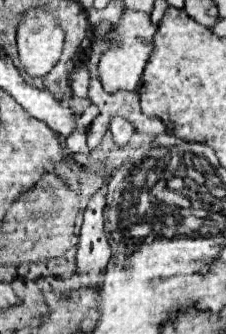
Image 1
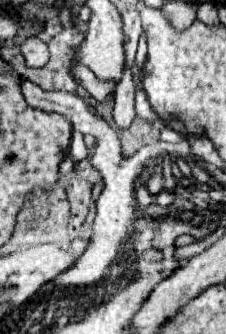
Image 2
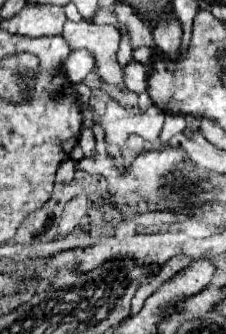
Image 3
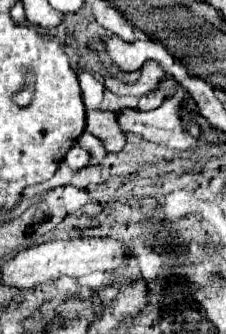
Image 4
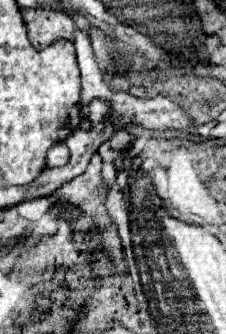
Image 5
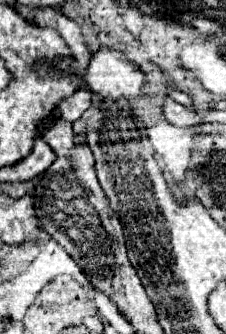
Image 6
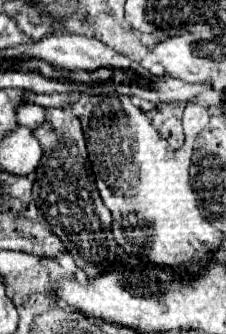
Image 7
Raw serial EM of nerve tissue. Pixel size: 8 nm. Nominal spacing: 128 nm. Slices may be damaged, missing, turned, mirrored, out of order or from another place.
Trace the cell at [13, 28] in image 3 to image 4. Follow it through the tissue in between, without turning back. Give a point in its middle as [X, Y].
[38, 12]

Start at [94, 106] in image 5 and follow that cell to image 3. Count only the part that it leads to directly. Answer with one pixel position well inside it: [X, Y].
[203, 154]

